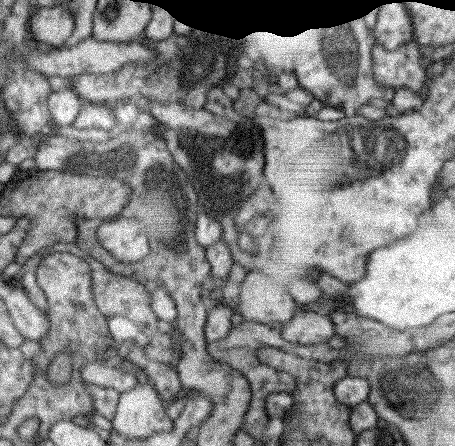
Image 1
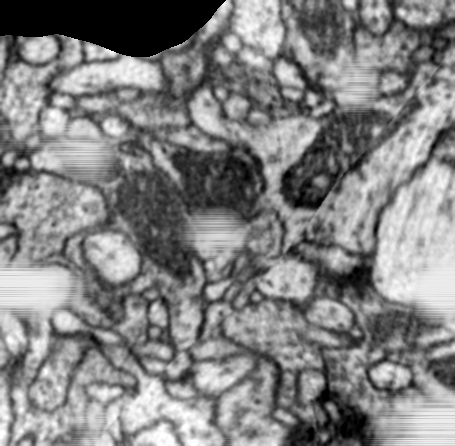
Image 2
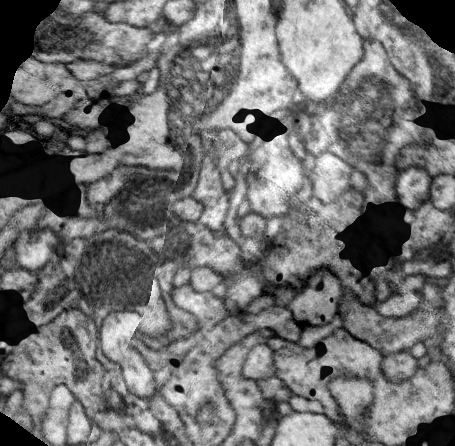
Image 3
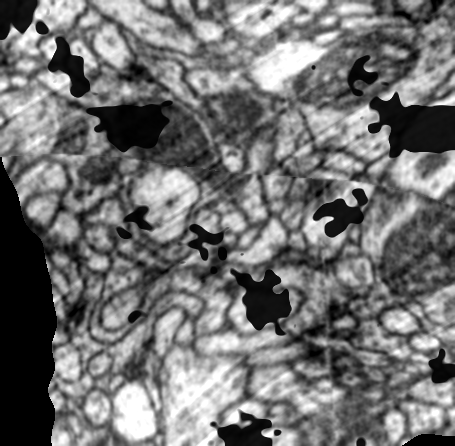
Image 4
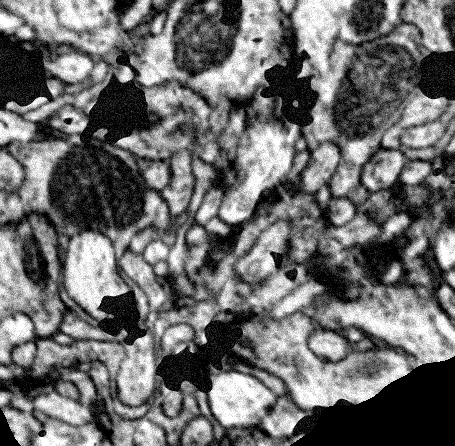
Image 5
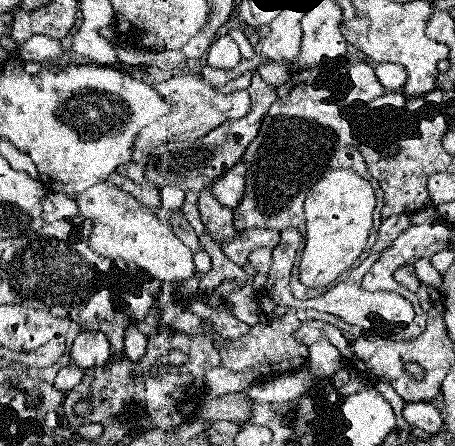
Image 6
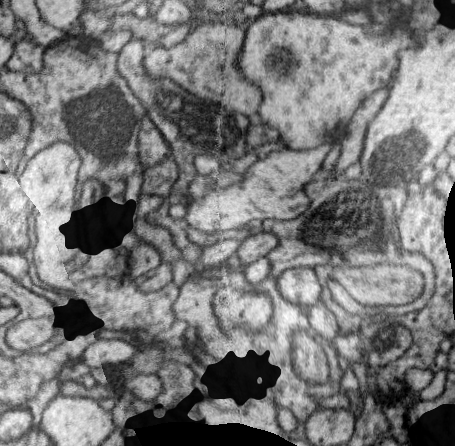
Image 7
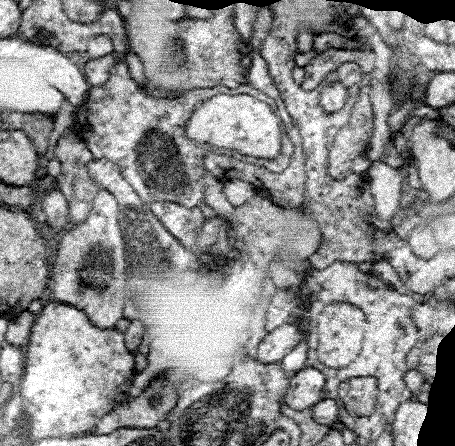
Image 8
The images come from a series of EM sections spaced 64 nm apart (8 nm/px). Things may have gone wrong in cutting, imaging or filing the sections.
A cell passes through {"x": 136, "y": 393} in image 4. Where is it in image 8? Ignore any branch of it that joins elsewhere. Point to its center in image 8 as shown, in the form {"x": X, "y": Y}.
{"x": 443, "y": 170}

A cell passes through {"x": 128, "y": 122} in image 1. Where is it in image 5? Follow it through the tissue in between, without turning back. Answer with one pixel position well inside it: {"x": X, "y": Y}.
{"x": 1, "y": 127}

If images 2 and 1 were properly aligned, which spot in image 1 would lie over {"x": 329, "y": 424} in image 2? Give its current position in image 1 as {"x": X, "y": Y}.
{"x": 286, "y": 441}

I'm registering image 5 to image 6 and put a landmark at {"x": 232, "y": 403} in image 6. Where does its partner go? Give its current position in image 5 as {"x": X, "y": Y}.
{"x": 303, "y": 307}

